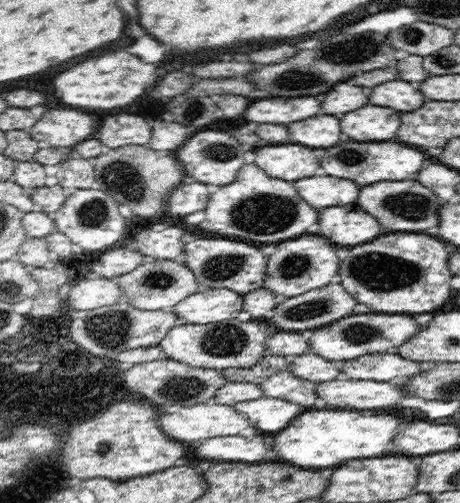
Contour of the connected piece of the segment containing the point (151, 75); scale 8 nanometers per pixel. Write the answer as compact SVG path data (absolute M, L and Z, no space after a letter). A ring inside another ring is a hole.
M109 52L67 68L65 72L57 74L53 84L55 96L69 106L115 110L139 102L157 84L157 80L159 78L153 64L145 64L137 56L131 56L127 52Z

